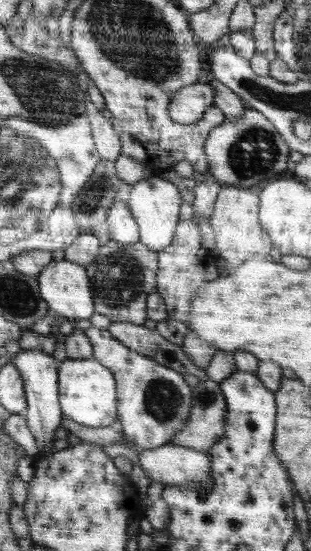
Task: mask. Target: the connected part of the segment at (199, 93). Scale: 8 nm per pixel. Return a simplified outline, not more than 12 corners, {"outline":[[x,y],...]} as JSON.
{"outline":[[199,82],[173,95],[170,113],[185,124],[213,106],[213,86]]}

